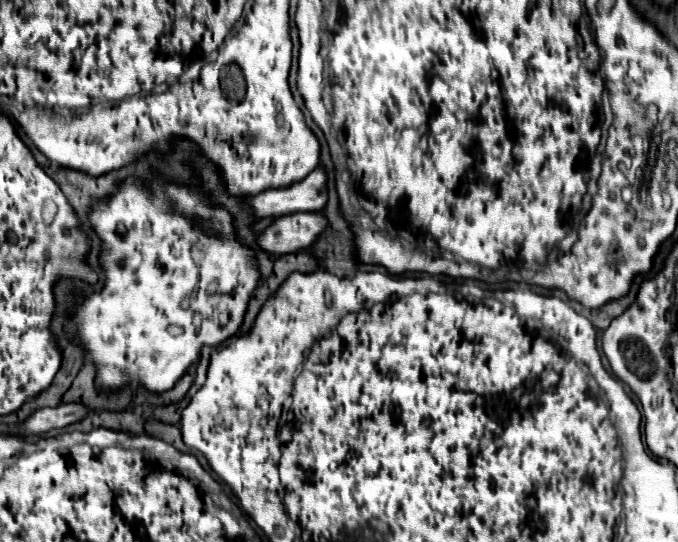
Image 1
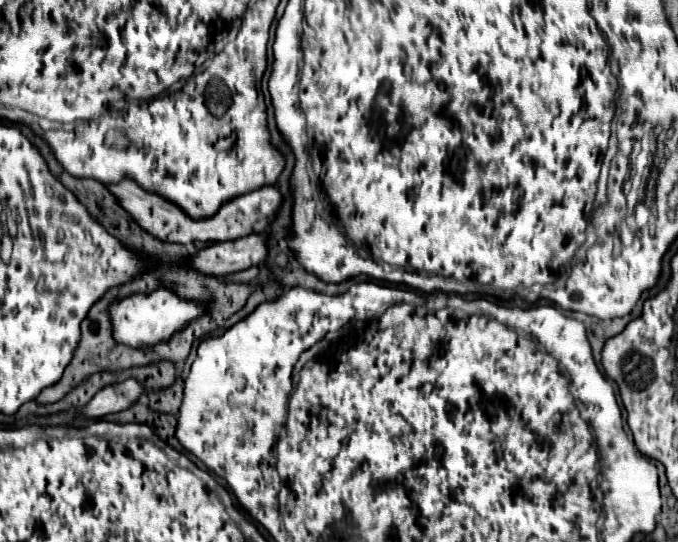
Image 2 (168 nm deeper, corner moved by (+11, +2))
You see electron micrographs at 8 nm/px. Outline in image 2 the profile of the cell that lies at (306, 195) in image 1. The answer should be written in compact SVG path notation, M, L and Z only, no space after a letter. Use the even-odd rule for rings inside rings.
M123 178L117 184L107 184L107 190L117 198L119 206L151 236L159 238L161 242L175 242L183 246L191 246L193 242L227 242L227 240L237 240L249 234L265 234L271 220L275 218L275 212L281 202L281 194L275 186L263 186L259 190L253 190L249 194L243 194L239 198L233 198L225 202L219 212L211 218L203 220L193 220L181 210L179 206L167 202L165 198L151 194L137 186L131 178Z

